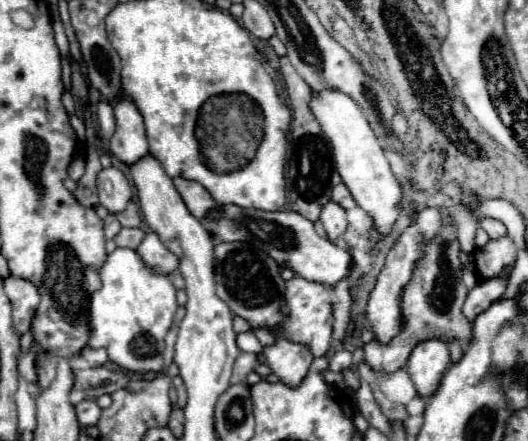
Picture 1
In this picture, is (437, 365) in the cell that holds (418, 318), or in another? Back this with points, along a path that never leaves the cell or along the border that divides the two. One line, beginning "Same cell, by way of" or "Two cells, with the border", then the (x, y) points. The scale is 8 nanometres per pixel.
Two cells, with the border (405, 369), (409, 357), (413, 352), (413, 349), (419, 343), (431, 339), (440, 339), (441, 341), (446, 341), (448, 343)

